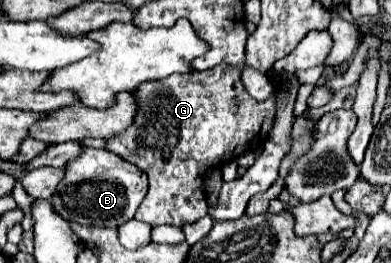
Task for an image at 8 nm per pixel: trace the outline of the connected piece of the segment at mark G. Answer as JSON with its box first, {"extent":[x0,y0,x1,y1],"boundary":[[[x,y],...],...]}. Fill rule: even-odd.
{"extent":[117,65,281,227],"boundary":[[[217,65],[207,71],[193,71],[191,75],[169,75],[165,79],[153,83],[141,83],[133,95],[137,97],[137,115],[129,129],[125,129],[117,137],[145,137],[145,173],[149,177],[149,195],[145,203],[137,209],[137,219],[149,223],[151,227],[157,225],[185,225],[197,221],[207,215],[207,197],[203,193],[203,181],[207,171],[223,165],[223,159],[239,157],[247,151],[259,149],[275,119],[275,97],[281,91],[281,85],[275,85],[273,95],[265,101],[255,101],[241,83],[241,67]]]}

